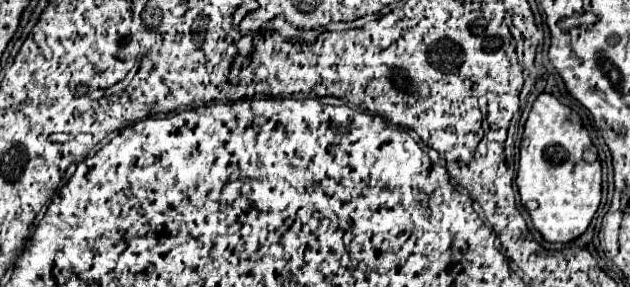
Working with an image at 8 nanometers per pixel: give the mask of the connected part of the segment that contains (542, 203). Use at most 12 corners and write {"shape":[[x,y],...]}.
{"shape":[[541,94],[517,188],[547,242],[567,244],[601,202],[601,164],[571,108]]}

